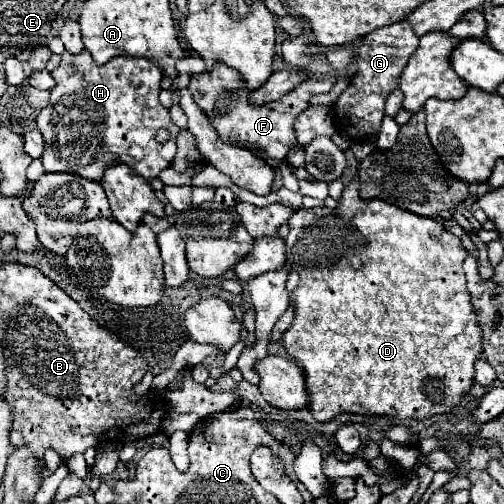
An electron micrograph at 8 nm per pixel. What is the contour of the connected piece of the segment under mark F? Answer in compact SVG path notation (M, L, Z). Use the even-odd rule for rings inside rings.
M216 63L212 71L204 71L200 75L192 75L188 91L192 93L196 105L206 113L212 127L216 129L218 137L228 145L238 145L246 149L262 151L270 159L284 161L288 151L296 147L296 131L294 123L302 111L310 107L310 99L320 93L328 93L336 83L336 77L326 79L308 79L306 83L300 83L296 89L286 93L284 97L266 103L266 105L254 105L250 101L250 89L244 85L240 71L232 69L224 63Z

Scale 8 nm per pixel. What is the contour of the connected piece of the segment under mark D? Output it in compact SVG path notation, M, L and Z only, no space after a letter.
M358 175L352 177L352 181L344 187L342 197L338 199L336 209L328 207L316 207L316 209L298 209L288 219L290 233L286 237L286 263L312 263L306 269L298 269L300 273L300 285L292 291L292 305L294 305L294 321L286 329L282 341L286 351L296 359L296 363L302 367L306 375L306 387L308 387L308 399L310 399L310 411L322 413L320 421L324 421L326 415L336 417L338 413L362 413L362 415L398 415L400 419L426 419L436 413L448 413L454 405L460 403L460 397L470 389L474 379L474 363L482 355L480 345L480 329L476 325L476 315L468 297L466 289L466 277L464 277L464 257L468 251L460 243L460 239L444 229L442 223L436 219L420 217L416 213L408 213L396 205L388 205L380 199L362 199L360 193Z

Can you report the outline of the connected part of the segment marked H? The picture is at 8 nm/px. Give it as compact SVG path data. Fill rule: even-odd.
M64 51L62 53L62 63L52 71L52 77L56 81L56 87L50 89L50 103L44 107L36 119L36 125L44 137L44 171L66 171L66 173L76 173L88 179L100 181L104 173L104 165L112 165L112 161L124 161L128 167L132 167L136 173L140 173L146 181L158 177L158 173L166 167L170 167L174 155L176 155L176 133L180 131L172 119L168 109L160 103L158 95L162 91L160 81L162 81L162 71L156 63L150 59L132 59L132 57L116 57L108 61L106 65L98 67L96 61L88 51L82 51L78 55ZM158 129L168 129L170 139L166 143L156 141ZM130 145L140 145L144 149L144 159L136 161L128 155Z

